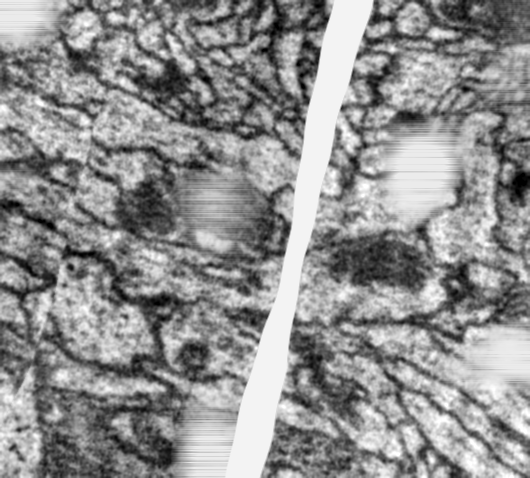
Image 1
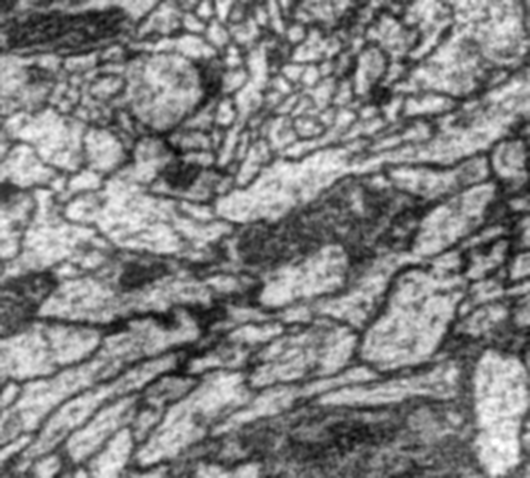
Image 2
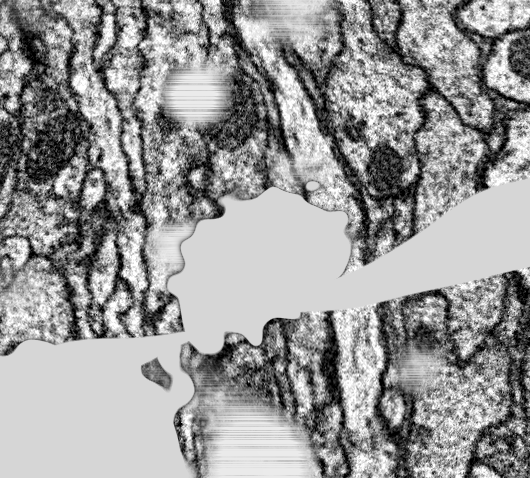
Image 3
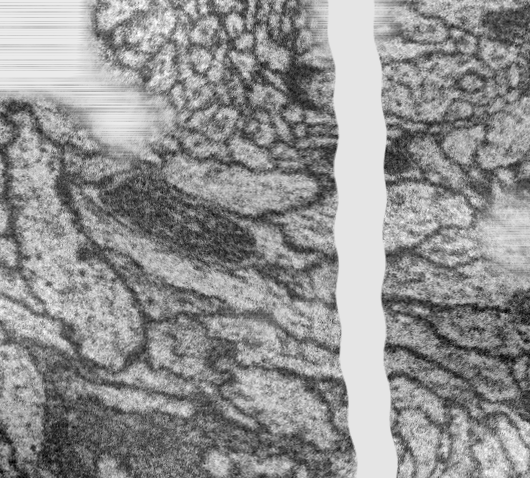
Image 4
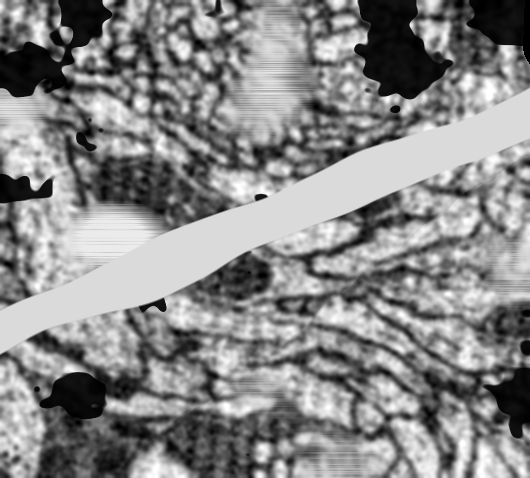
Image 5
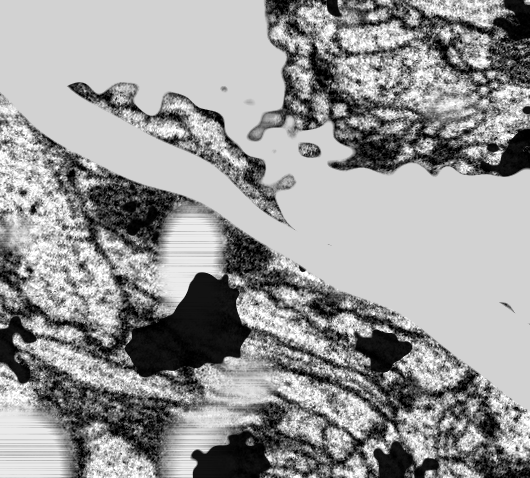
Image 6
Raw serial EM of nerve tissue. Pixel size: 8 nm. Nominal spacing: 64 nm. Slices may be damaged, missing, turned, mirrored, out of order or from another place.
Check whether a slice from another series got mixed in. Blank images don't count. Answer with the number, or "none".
3

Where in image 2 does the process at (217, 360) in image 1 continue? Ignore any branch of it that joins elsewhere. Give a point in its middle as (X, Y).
(322, 349)

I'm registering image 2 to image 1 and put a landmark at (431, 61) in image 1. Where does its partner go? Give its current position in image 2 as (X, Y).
(154, 69)

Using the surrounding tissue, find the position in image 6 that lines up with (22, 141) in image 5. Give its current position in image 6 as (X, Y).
(25, 165)

